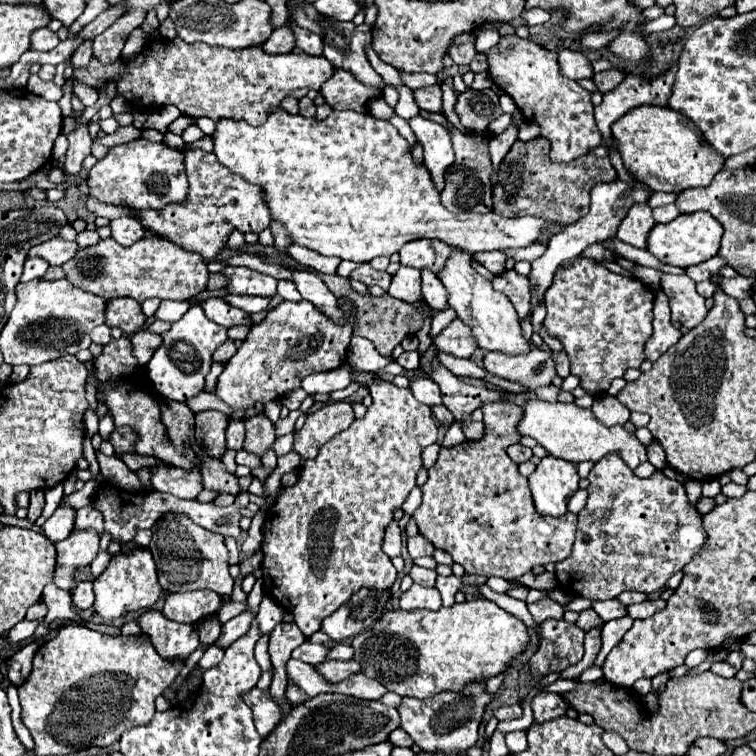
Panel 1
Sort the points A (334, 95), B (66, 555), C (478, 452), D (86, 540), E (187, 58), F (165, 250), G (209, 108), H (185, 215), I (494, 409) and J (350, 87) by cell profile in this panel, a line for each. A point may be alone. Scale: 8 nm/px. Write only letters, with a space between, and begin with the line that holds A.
A J
B D
C I
E G
F
H

